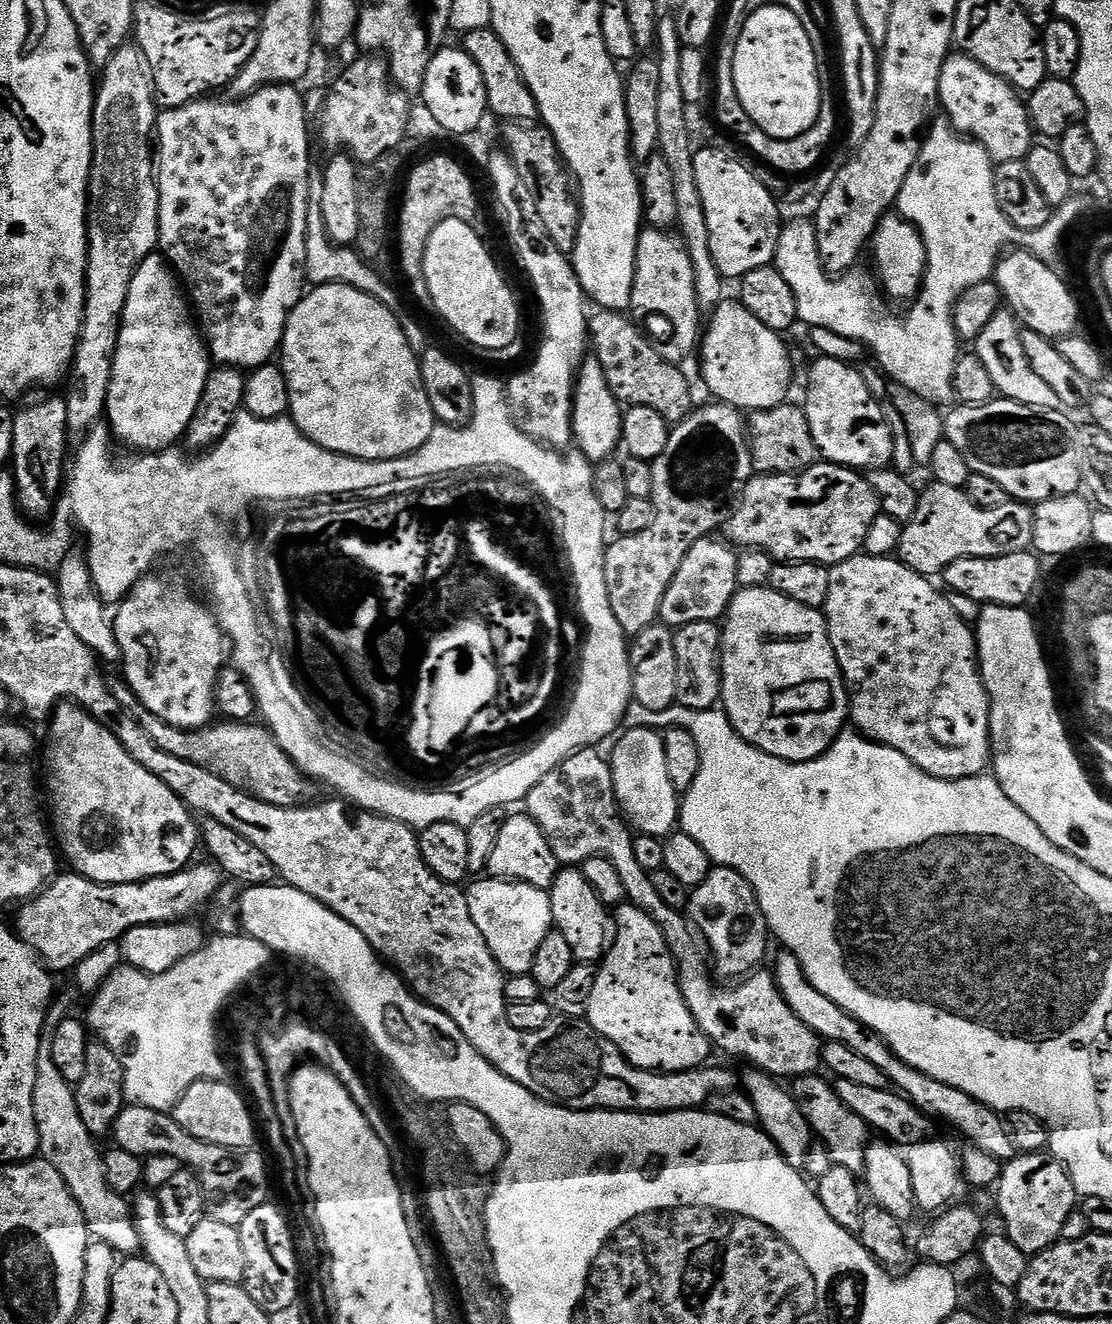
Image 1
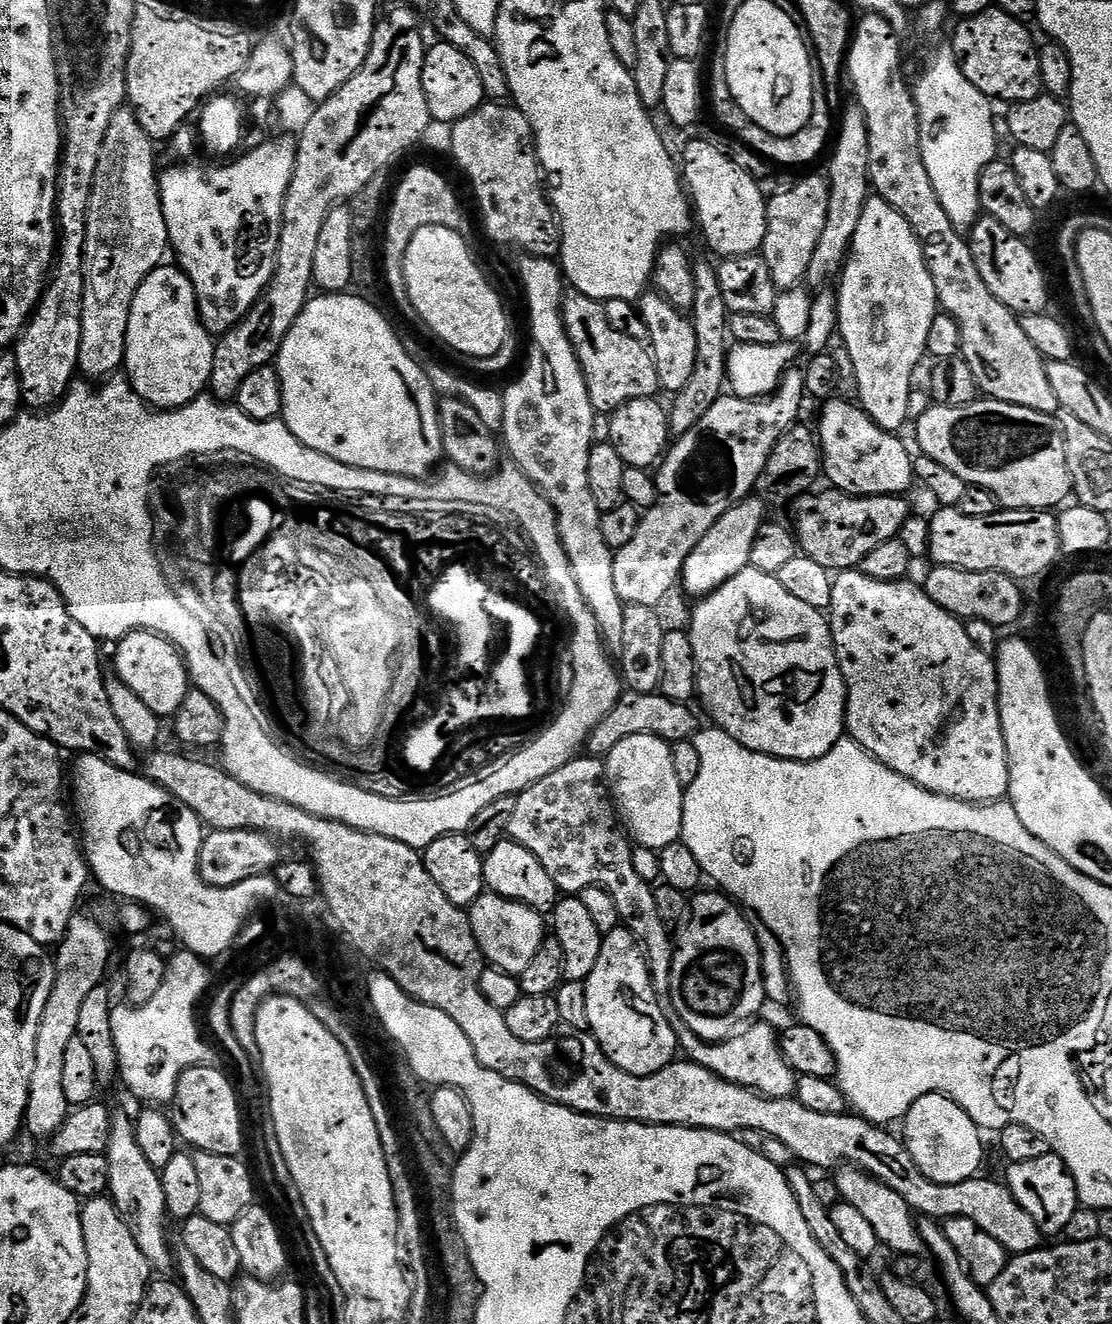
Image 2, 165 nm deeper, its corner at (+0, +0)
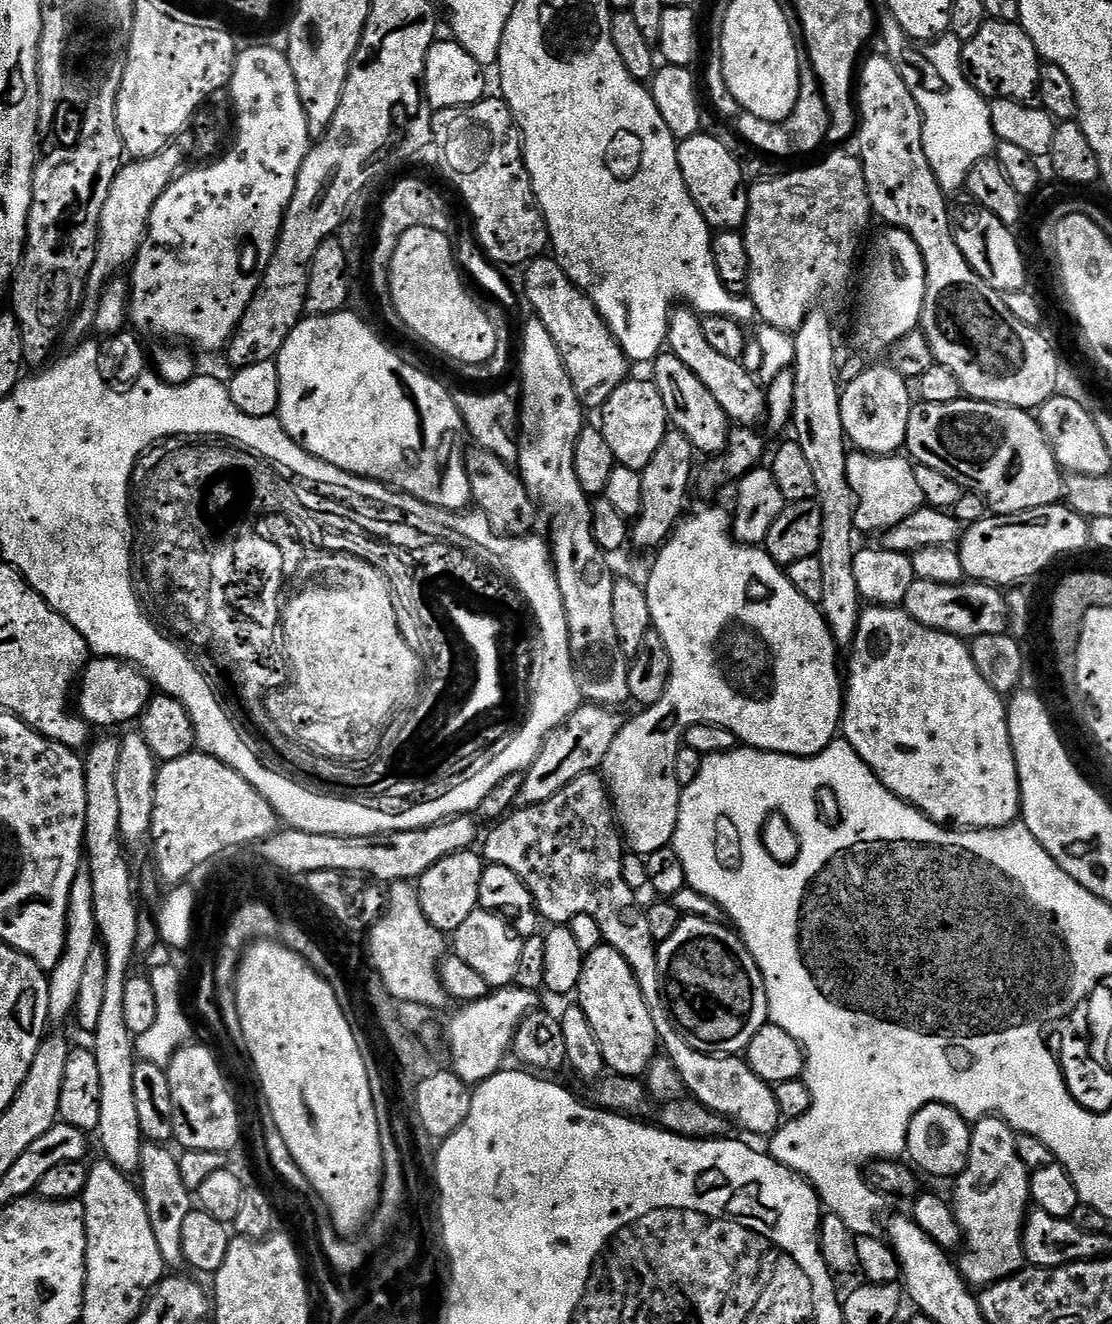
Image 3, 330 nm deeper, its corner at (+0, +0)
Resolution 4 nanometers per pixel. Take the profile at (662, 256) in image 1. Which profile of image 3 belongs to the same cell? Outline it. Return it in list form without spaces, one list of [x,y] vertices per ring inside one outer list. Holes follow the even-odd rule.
[[[661,351],[660,355],[651,361],[651,368],[650,379],[658,386],[658,394],[662,394],[662,406],[666,406],[669,425],[675,431],[686,434],[697,453],[705,452],[708,458],[723,453],[728,447],[730,421],[722,406],[714,402],[714,394],[710,394],[710,390],[702,386],[702,381],[672,352]]]

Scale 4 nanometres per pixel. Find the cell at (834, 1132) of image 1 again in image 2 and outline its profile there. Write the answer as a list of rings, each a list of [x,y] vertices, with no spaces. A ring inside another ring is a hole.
[[[855,1166],[837,1167],[834,1179],[841,1201],[854,1206],[854,1210],[858,1210],[858,1214],[863,1214],[870,1221],[870,1226],[874,1226],[874,1234],[878,1234],[881,1245],[885,1249],[888,1247],[896,1256],[919,1256],[925,1251],[912,1206],[904,1201],[902,1194],[898,1194],[894,1188],[886,1186],[881,1180],[874,1178],[870,1172],[863,1172],[861,1168]]]

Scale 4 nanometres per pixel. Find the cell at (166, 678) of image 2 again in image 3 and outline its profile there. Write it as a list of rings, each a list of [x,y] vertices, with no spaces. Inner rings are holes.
[[[113,656],[89,659],[78,681],[79,715],[83,716],[95,729],[112,730],[115,724],[139,721],[144,707],[154,695],[153,681],[144,675],[136,665],[127,660],[116,660]]]

